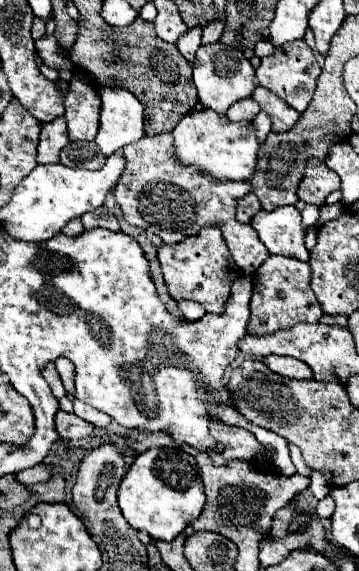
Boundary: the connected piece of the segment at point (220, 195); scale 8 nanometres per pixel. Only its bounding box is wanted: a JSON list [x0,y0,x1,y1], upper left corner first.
[114,133,270,275]

